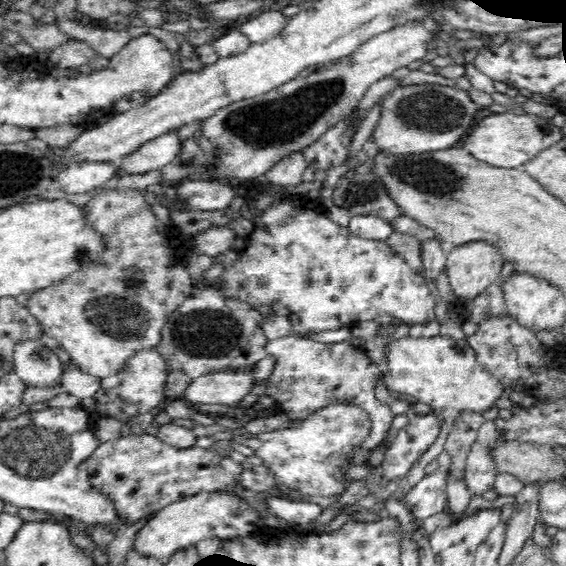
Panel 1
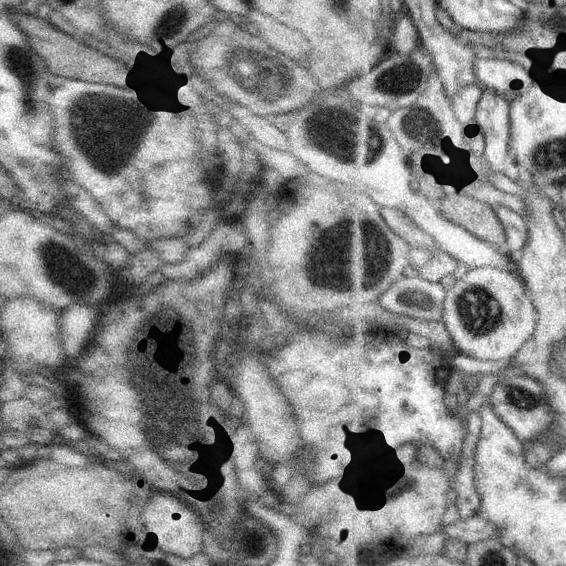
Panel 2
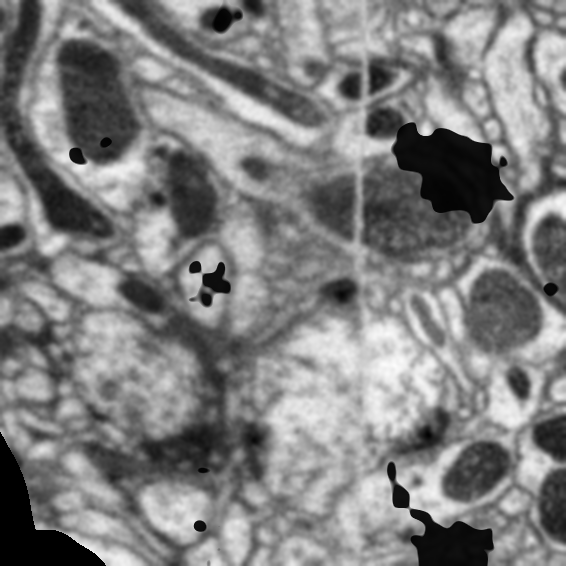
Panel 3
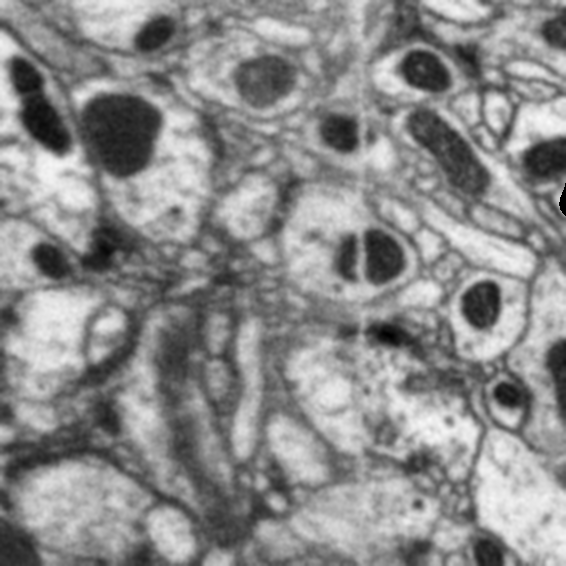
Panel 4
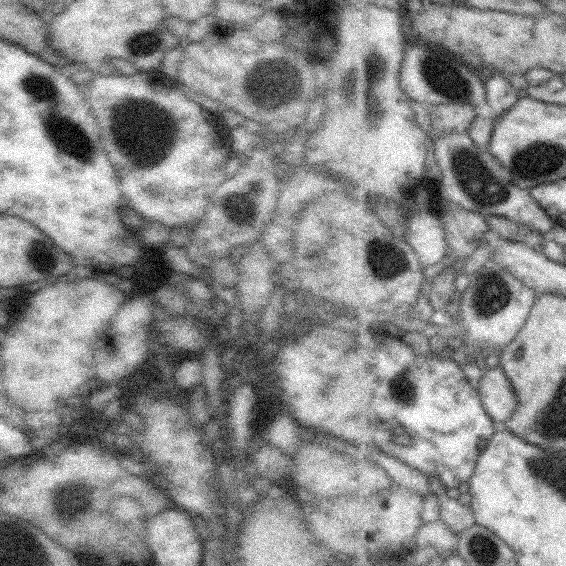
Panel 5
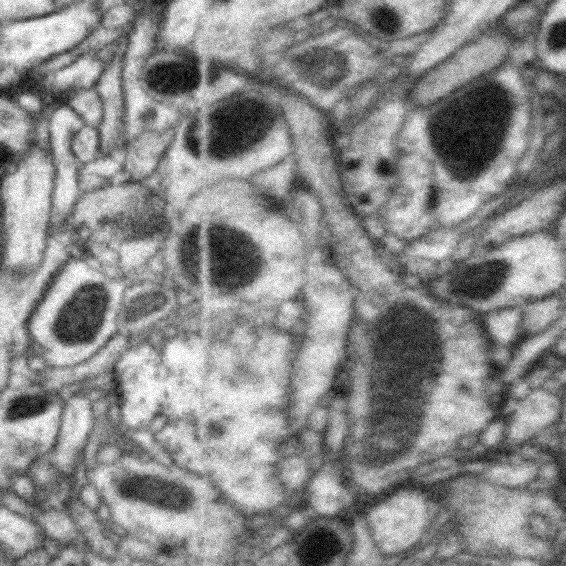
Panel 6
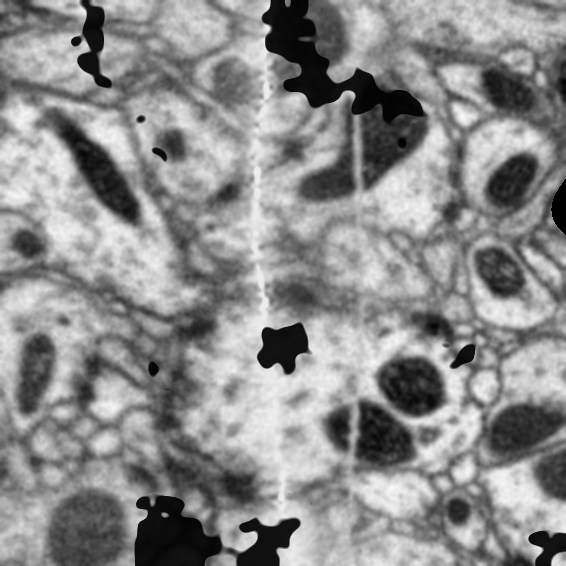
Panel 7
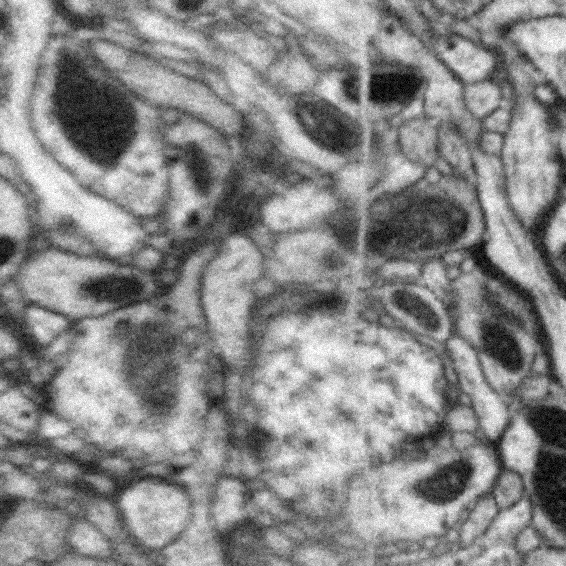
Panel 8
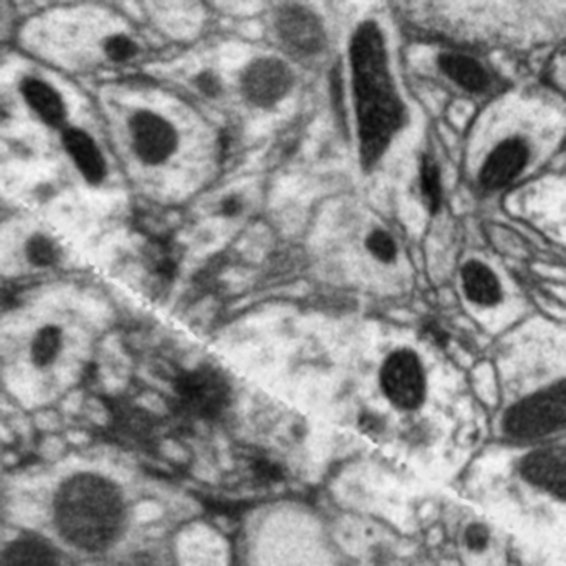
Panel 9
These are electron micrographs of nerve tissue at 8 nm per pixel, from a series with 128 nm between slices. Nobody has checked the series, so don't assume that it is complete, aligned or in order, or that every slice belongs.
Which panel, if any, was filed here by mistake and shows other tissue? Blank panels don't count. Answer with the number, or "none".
1

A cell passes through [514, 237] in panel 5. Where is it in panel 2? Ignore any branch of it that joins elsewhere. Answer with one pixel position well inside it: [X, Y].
[479, 219]

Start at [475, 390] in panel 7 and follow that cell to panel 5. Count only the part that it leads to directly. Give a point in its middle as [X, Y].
[496, 390]

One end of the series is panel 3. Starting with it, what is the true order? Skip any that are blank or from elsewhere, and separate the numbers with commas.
3, 8, 6, 2, 4, 5, 9, 7

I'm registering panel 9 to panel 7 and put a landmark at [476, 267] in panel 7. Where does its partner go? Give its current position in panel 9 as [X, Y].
[459, 262]

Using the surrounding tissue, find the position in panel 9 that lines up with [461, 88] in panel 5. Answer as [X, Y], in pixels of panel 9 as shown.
[453, 66]

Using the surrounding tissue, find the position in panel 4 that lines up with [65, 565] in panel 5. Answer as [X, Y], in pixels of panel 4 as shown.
[65, 565]

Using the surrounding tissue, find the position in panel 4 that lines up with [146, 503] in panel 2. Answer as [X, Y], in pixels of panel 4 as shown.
[145, 506]

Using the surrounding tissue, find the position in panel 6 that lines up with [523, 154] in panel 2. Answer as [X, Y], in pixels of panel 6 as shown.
[33, 156]

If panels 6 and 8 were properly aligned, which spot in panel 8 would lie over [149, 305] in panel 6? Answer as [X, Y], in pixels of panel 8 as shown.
[411, 302]

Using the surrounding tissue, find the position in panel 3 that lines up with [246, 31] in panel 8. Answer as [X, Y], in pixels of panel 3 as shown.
[259, 46]

